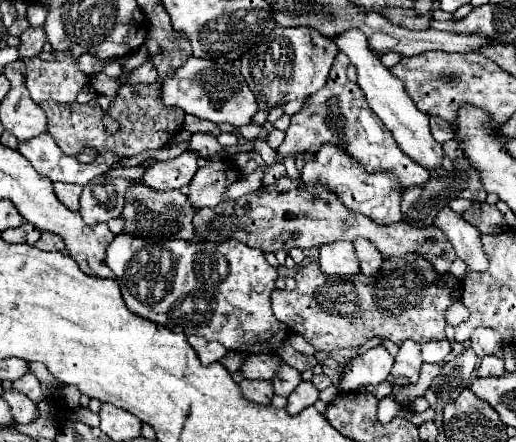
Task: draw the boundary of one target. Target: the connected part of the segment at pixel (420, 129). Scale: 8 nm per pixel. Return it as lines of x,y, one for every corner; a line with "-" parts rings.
347,29
345,33
333,37
333,43
339,47
339,51
343,51
351,59
351,65
355,65
355,69
357,69
357,83
363,89
369,107
383,121
383,125
391,131
391,135
397,141
399,149
405,155
409,155
413,161
423,165
425,169
429,169
429,171
437,169
441,165
443,149
441,149
441,143
437,143
433,139
433,135
431,135
429,117
425,113
419,113
419,109
415,109
415,103
407,95
403,81
397,79
395,75
391,75
391,71
369,49
365,33
359,31
359,29

